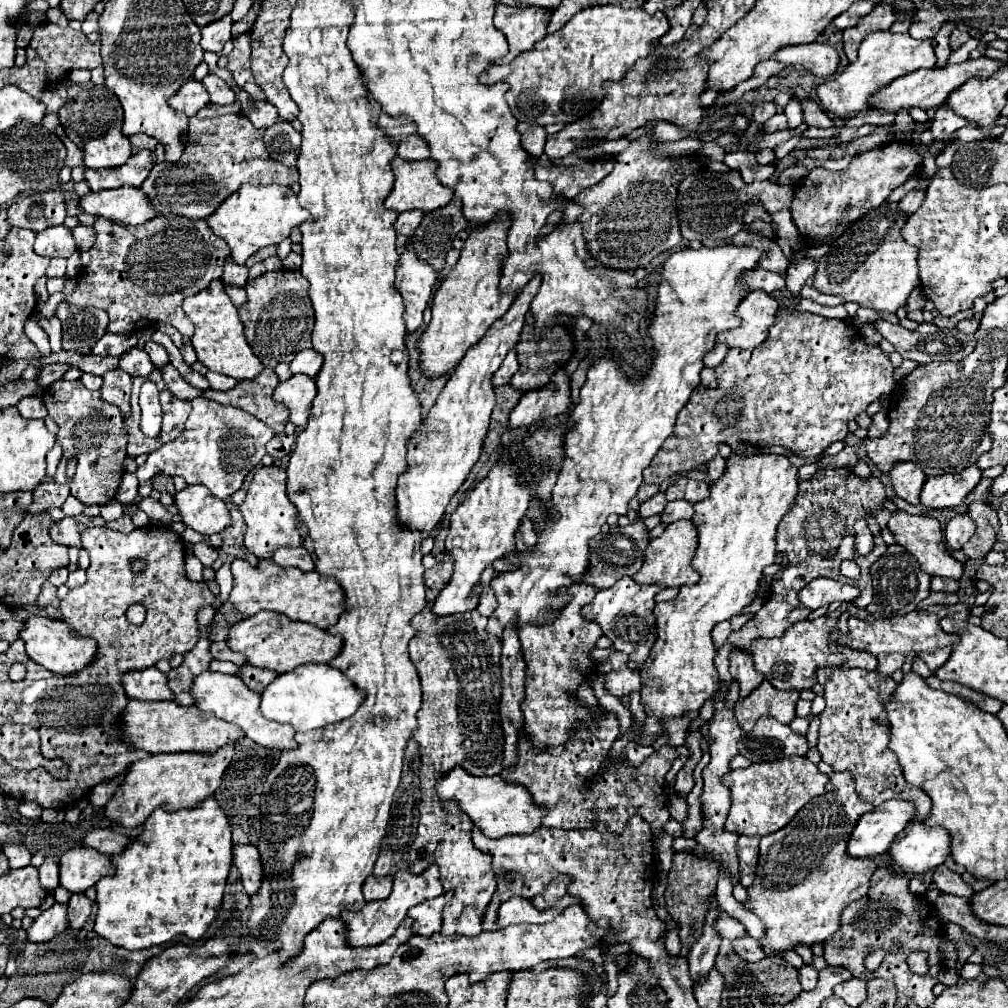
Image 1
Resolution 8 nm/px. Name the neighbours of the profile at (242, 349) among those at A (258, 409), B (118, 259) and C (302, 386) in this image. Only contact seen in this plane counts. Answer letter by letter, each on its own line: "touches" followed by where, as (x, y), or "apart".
A: touches (251, 379)
B: touches (189, 297)
C: apart

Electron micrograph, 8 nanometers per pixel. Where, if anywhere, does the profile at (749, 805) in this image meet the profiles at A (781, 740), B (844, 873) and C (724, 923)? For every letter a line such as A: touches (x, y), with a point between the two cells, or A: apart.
A: touches (778, 760)
B: touches (798, 810)
C: apart

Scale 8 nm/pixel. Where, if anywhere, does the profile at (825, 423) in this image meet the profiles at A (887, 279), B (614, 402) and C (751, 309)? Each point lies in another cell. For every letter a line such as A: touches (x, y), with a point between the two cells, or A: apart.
A: apart
B: touches (671, 433)
C: touches (762, 342)

